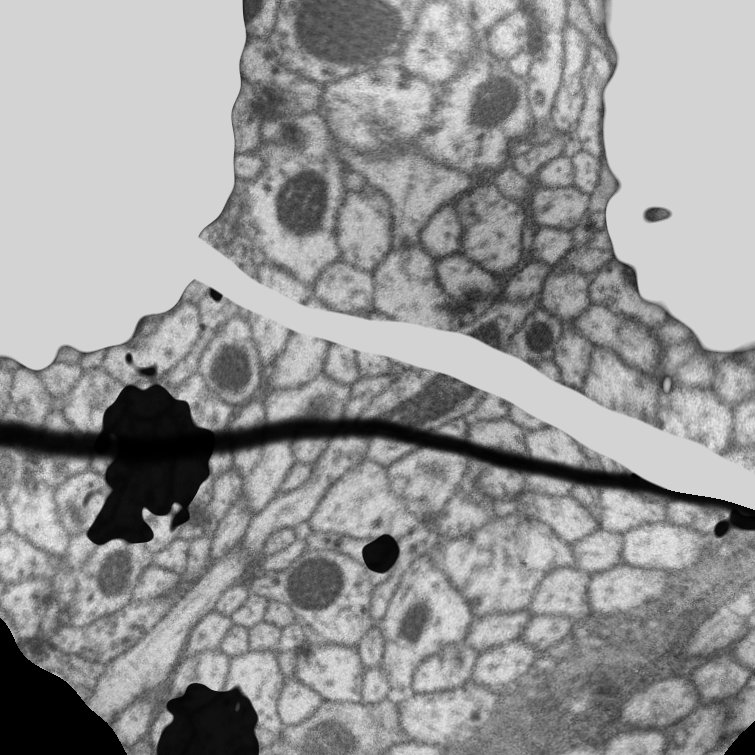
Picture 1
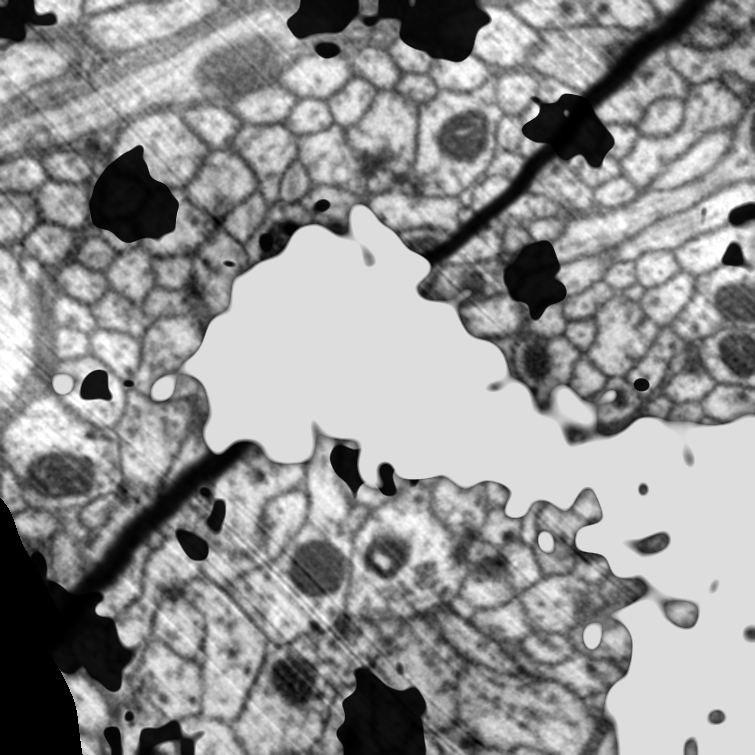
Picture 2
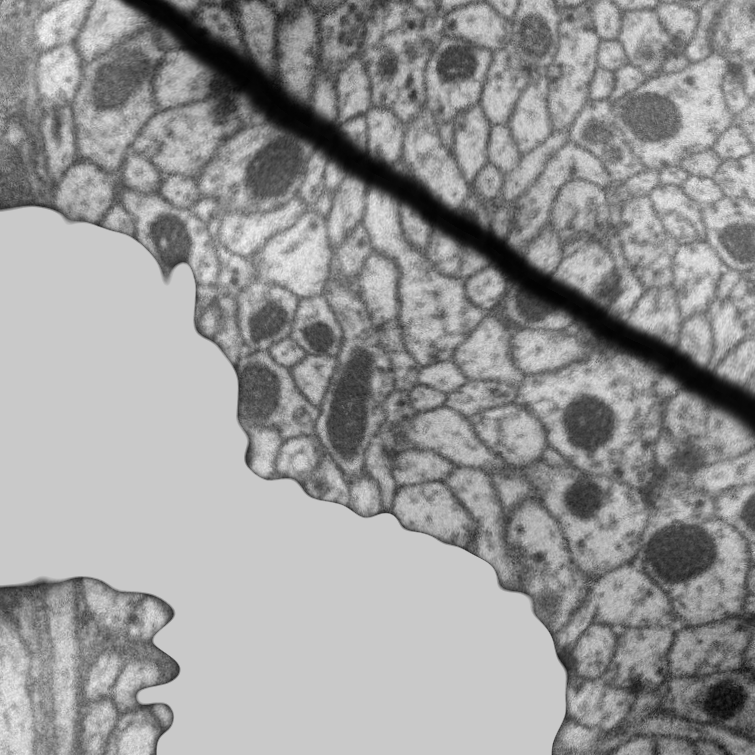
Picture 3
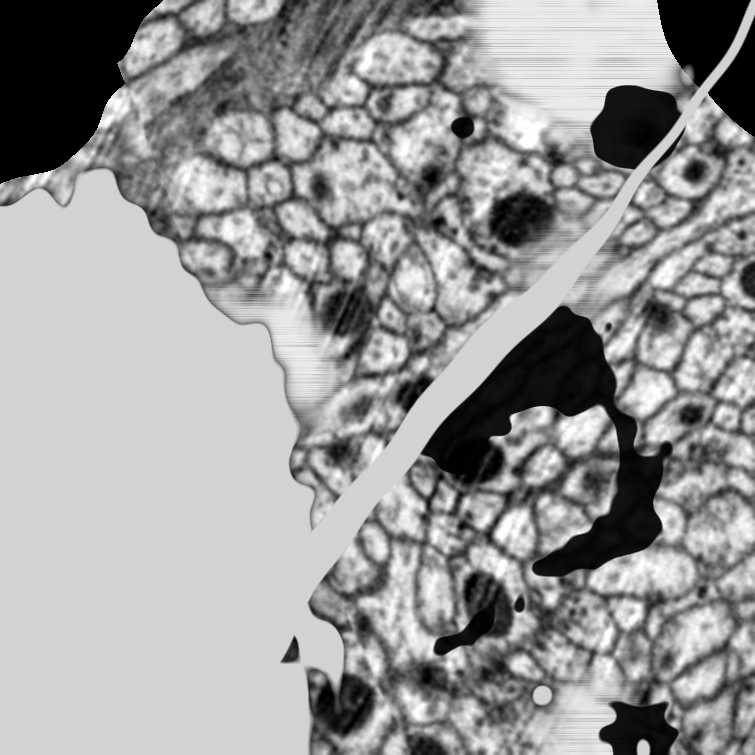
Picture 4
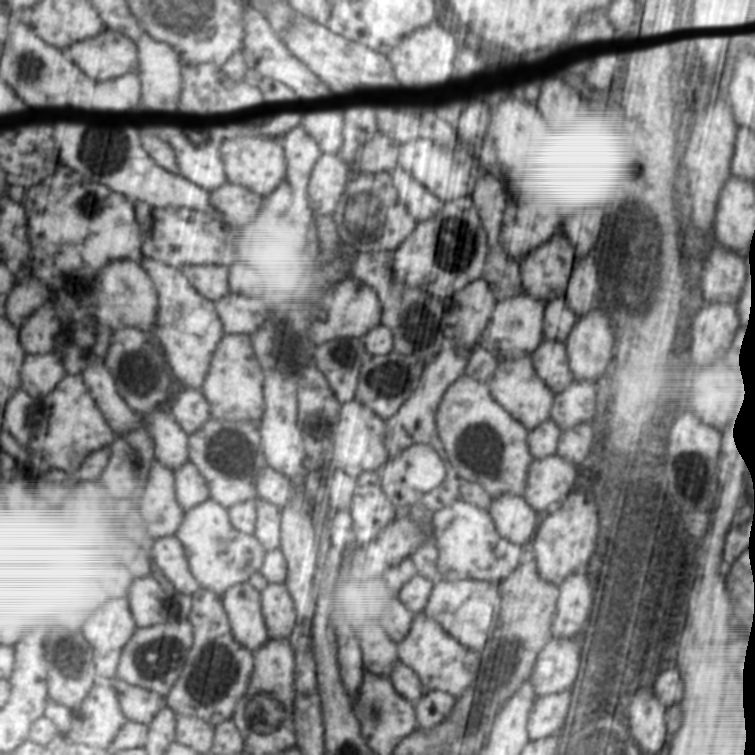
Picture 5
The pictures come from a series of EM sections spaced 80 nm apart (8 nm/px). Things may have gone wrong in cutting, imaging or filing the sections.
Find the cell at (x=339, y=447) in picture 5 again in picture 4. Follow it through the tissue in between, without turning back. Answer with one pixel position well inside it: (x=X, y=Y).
(x=461, y=291)

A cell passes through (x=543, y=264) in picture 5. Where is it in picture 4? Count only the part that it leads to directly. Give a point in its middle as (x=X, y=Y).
(x=253, y=246)

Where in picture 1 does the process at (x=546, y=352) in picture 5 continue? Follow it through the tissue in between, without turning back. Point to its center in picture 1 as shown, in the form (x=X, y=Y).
(x=562, y=591)

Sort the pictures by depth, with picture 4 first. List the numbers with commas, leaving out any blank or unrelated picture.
4, 1, 3, 2, 5

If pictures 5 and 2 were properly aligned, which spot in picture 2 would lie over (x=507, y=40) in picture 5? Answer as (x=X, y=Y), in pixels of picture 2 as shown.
(x=34, y=312)

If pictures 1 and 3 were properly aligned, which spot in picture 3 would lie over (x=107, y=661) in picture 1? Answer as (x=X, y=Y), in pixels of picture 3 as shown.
(x=323, y=22)

